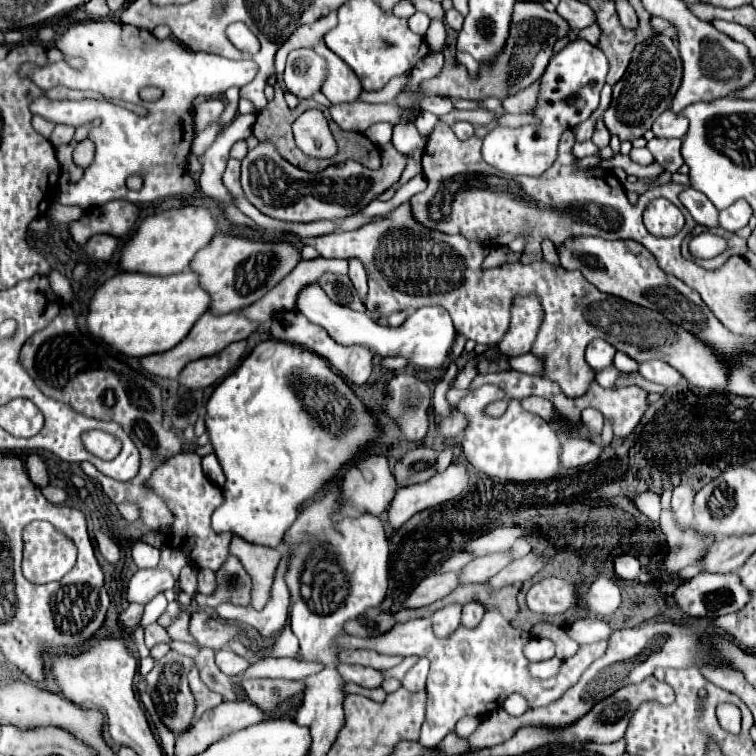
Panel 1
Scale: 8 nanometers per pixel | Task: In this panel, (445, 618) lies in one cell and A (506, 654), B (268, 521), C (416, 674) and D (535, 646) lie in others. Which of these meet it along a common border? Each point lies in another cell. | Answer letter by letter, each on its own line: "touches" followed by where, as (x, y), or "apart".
A: touches (436, 636)
B: apart
C: apart
D: apart

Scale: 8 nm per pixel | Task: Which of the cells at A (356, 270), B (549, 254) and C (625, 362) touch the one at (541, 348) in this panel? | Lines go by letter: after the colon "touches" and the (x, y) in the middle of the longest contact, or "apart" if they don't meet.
A: touches (366, 275)
B: touches (551, 264)
C: touches (629, 356)

